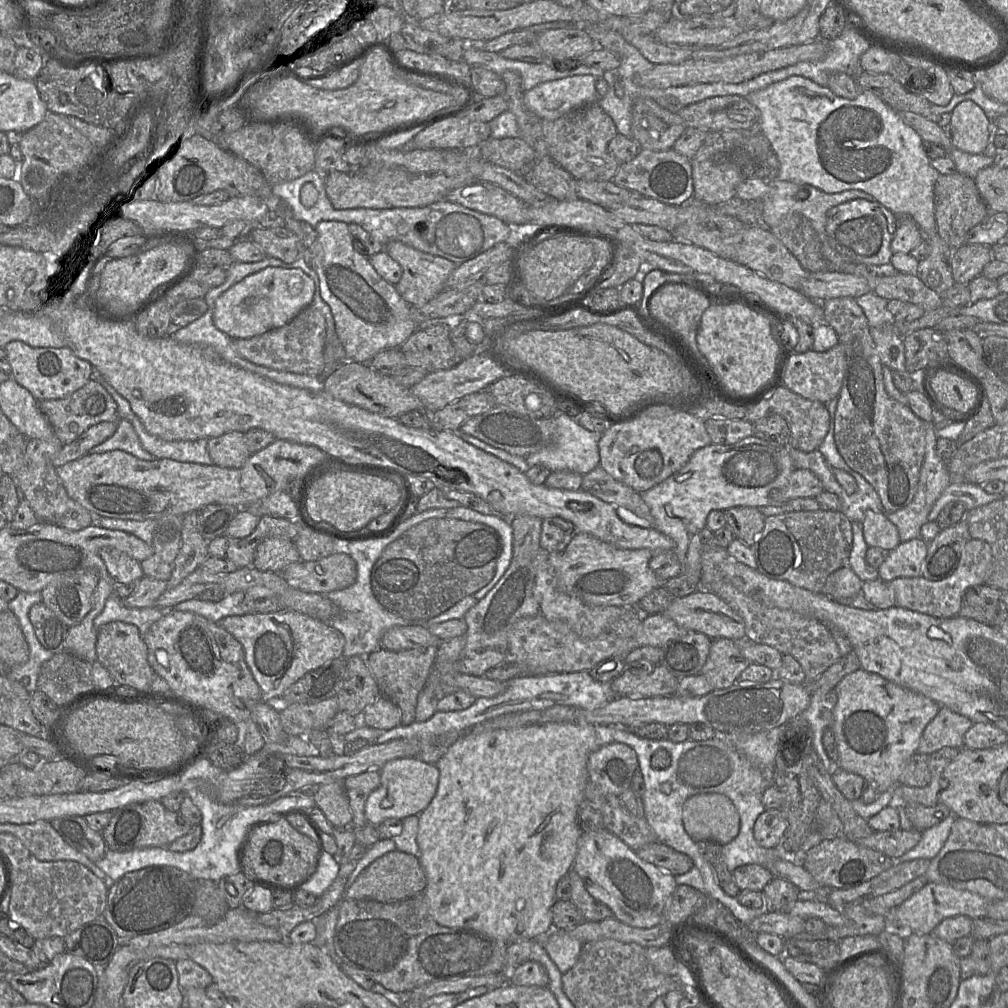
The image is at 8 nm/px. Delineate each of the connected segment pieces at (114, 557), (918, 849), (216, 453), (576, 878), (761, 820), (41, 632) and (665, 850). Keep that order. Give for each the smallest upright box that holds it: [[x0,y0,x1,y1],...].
[[99,547,144,584],[894,814,956,861],[207,432,251,468],[566,868,613,922],[754,809,786,848],[29,602,69,654],[635,842,694,876]]

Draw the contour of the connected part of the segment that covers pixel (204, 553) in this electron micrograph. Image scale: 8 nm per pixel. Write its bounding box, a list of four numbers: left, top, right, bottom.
[167,512,210,590]

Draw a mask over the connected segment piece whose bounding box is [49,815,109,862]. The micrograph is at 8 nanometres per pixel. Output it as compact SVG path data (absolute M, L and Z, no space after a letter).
M63 816L49 822L70 846L92 862L102 859L109 850L101 832L92 829L82 816Z

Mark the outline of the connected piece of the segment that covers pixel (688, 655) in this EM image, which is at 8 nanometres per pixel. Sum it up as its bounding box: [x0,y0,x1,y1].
[659,632,712,679]

